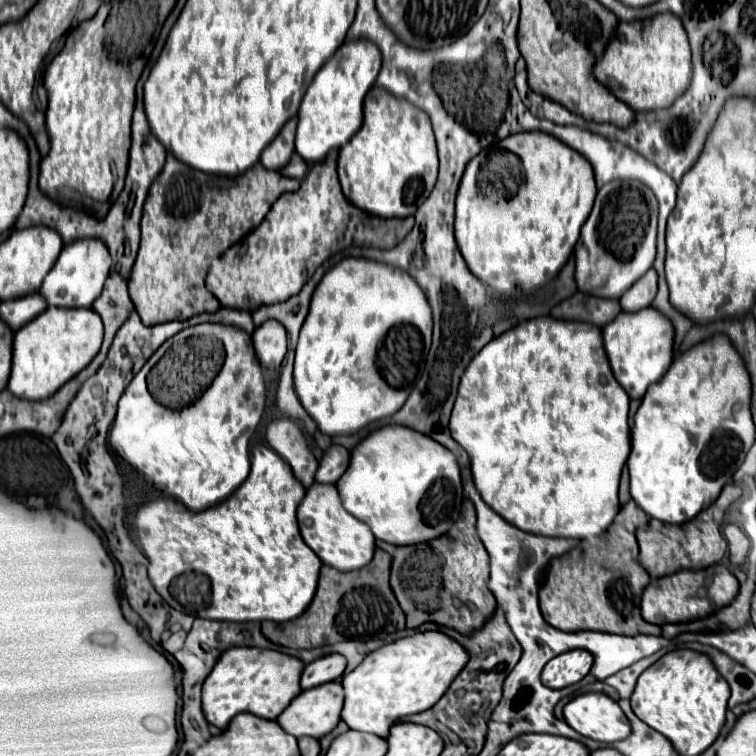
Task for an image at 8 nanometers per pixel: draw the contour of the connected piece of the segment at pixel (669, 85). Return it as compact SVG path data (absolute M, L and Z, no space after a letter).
M671 12L647 20L619 22L603 58L595 66L595 78L635 112L669 108L691 84L691 46L683 22Z

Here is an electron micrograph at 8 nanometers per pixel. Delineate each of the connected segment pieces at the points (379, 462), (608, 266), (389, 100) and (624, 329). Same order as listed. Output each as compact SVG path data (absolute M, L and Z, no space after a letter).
M383 426L359 442L351 452L349 468L335 486L343 508L365 522L377 540L393 546L413 546L447 534L459 516L463 500L461 474L455 456L439 442L433 442L431 438L425 438L425 434L417 434L405 426Z
M613 180L605 184L595 198L595 206L581 228L581 238L575 244L575 282L581 292L599 296L599 298L621 298L629 286L633 286L655 260L655 236L657 236L657 200L647 186L641 182Z
M373 86L365 96L361 130L339 150L339 182L345 198L357 208L383 218L407 218L425 202L437 180L437 148L429 116L403 98L393 98L387 90Z
M653 308L639 312L621 312L609 326L603 328L603 344L617 382L631 398L643 398L647 386L657 382L673 360L673 326Z

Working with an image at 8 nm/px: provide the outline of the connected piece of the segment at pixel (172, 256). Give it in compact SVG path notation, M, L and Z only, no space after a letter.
M167 154L165 168L151 184L149 196L145 200L141 220L141 248L129 276L129 294L145 326L155 326L171 320L187 320L201 312L217 312L221 304L205 286L205 274L211 260L221 256L229 246L233 246L251 230L255 230L269 212L271 204L287 190L299 190L299 180L285 178L273 170L265 170L259 162L245 174L235 176L235 180L221 176L219 182L219 178L199 172Z

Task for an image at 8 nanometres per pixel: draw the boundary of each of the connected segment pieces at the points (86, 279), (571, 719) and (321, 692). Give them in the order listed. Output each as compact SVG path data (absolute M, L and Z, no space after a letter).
M85 238L63 246L61 256L57 258L51 272L45 276L41 286L41 296L49 306L59 308L91 308L93 300L101 294L105 278L109 274L109 252L107 246L95 238Z
M589 692L573 698L563 708L563 714L573 730L591 740L613 744L631 734L631 724L619 704L601 692Z
M327 682L311 690L303 690L277 718L277 724L291 736L323 738L339 724L343 706L343 688L337 682Z

